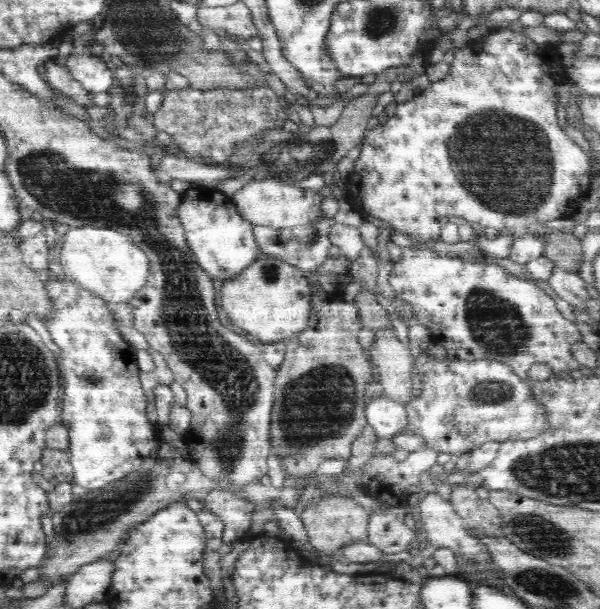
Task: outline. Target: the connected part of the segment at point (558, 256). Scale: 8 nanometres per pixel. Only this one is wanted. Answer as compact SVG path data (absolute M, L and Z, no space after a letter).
M567 230L543 231L543 256L554 262L555 267L561 267L569 272L579 272L583 263L580 242Z

